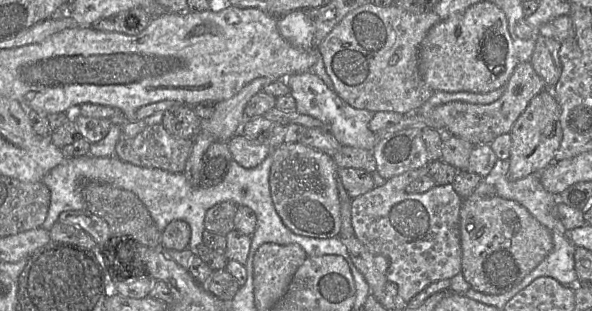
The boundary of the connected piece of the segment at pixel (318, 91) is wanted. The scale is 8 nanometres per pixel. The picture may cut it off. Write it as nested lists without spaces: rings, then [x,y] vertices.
[[[321,54],[308,72],[286,78],[291,96],[296,101],[296,111],[320,120],[341,146],[350,146],[372,151],[378,142],[376,134],[369,129],[375,112],[356,109],[344,102],[333,90],[333,82],[326,72]]]

